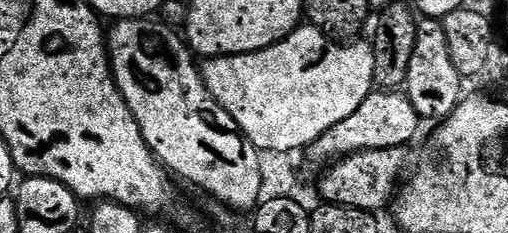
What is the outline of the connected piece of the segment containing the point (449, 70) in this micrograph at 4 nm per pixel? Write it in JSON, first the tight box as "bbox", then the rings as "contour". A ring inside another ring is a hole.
{"bbox":[405,18,465,124],"contour":[[[423,18],[417,28],[417,44],[413,48],[413,60],[409,60],[409,76],[405,93],[420,119],[432,118],[438,124],[450,114],[465,97],[465,79],[453,68],[449,57],[449,44],[445,41],[445,28],[438,18]]]}

